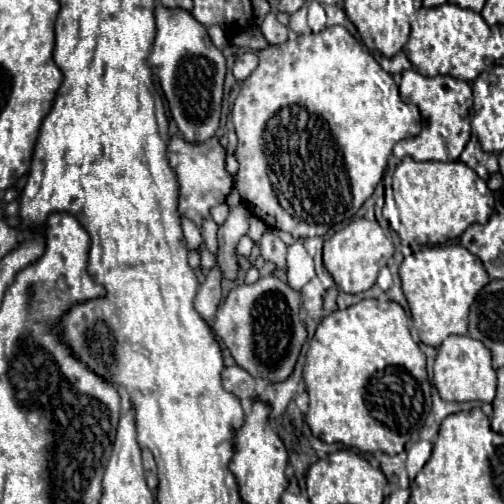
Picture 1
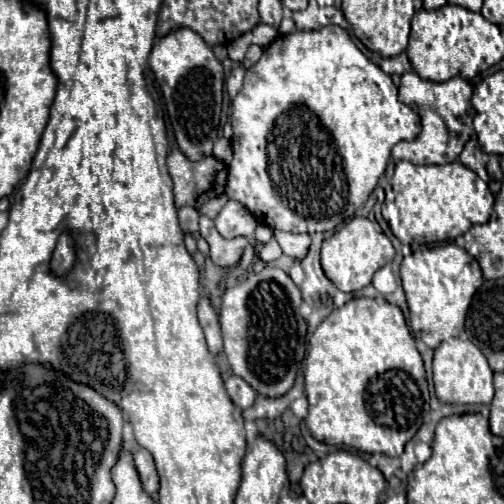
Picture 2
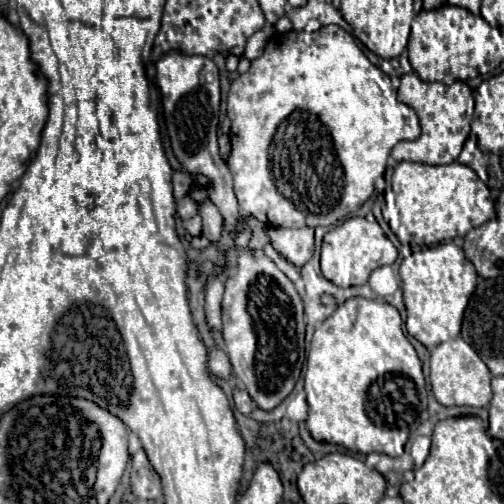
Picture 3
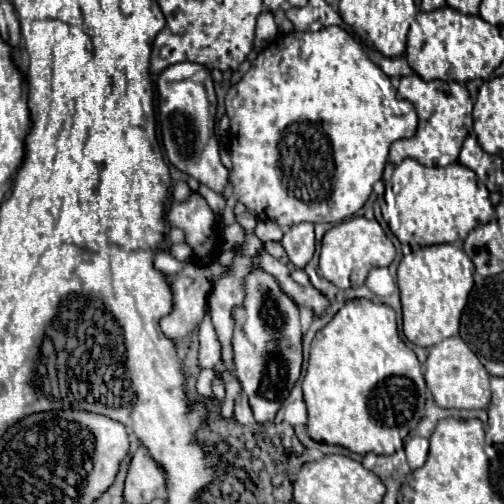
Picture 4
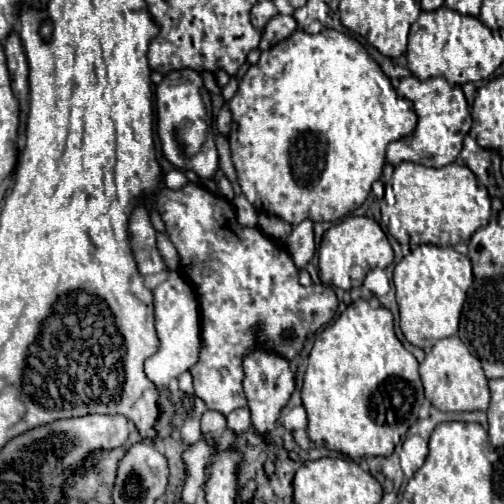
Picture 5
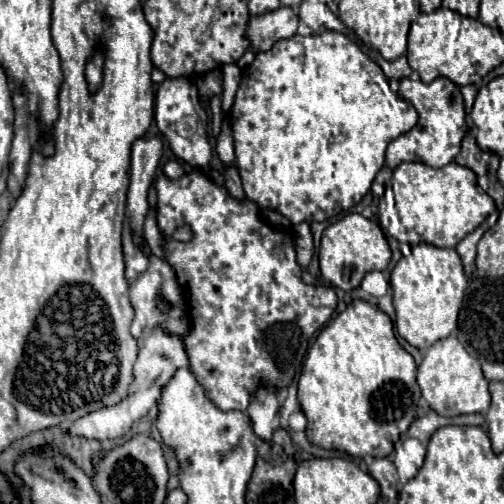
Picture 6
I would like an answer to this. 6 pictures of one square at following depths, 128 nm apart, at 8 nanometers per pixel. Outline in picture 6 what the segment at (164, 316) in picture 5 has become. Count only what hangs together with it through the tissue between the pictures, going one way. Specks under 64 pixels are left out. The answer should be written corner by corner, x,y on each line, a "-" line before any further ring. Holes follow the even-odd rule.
154,330
150,334
146,334
140,340
140,352
138,352
138,360
134,364
134,380
128,388
128,396
114,406
108,408
100,408
96,412
90,412
86,416
82,416
80,420
74,422
74,426
70,428
72,434
76,436
84,436
84,438
96,438
96,440
106,440
106,438
120,438
124,436
132,424
146,416
146,412
150,410
150,406
160,398
160,390
162,386
172,378
172,374
180,368
188,364
188,354
182,348
182,338
178,336
166,336
162,330

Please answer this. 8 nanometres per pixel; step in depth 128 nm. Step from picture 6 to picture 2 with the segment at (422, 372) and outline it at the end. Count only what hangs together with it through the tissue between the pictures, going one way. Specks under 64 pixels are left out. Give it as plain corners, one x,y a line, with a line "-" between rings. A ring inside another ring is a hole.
450,338
434,350
434,388
440,402
448,404
490,404
494,396
492,370
484,354
468,340

